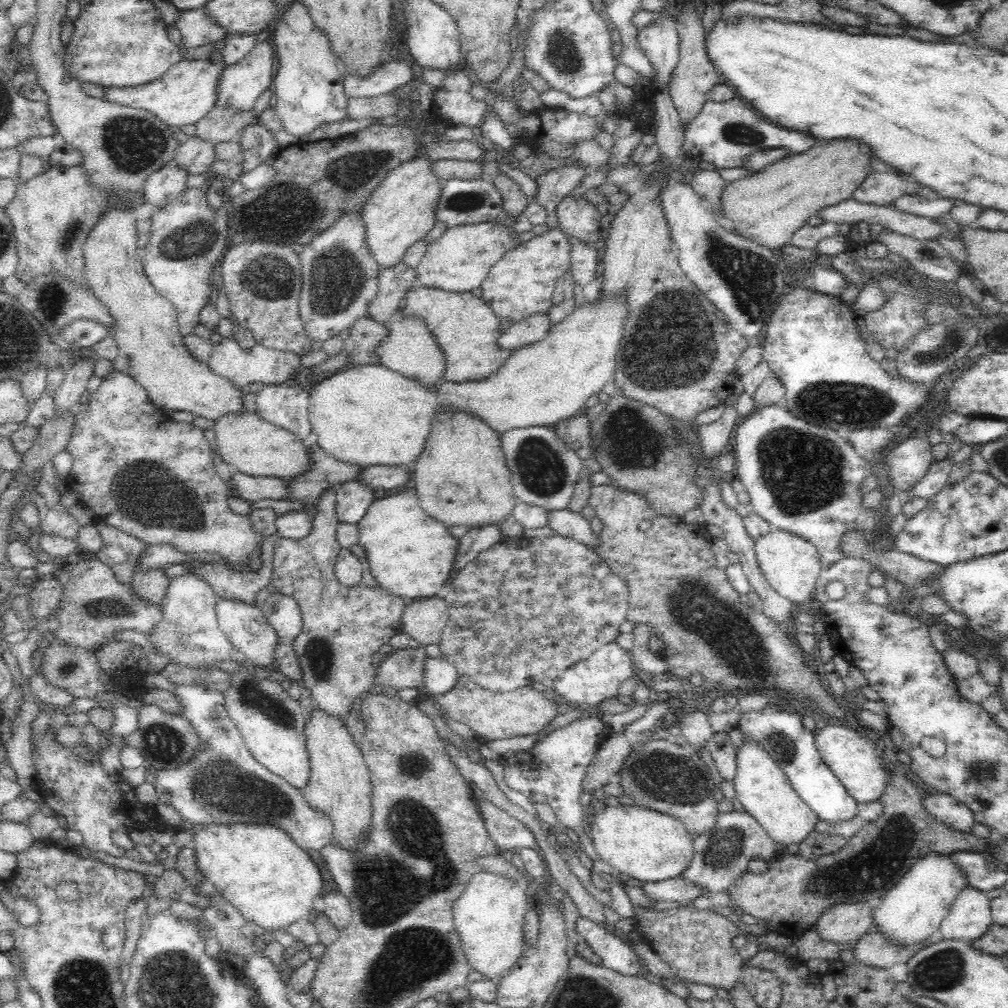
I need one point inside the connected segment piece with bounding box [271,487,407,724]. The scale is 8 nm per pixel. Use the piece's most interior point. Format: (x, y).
(342, 628)

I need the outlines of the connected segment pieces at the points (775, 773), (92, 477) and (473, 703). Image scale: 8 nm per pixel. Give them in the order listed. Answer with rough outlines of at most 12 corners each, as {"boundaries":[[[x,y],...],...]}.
{"boundaries":[[[744,737],[735,797],[784,849],[817,816],[758,741]],[[110,371],[63,482],[146,546],[246,567],[202,429]],[[459,675],[433,695],[484,742],[537,735],[558,703],[539,686],[508,692]]]}

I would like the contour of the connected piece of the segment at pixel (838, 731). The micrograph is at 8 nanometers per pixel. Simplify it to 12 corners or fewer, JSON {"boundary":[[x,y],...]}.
{"boundary":[[819,724],[820,760],[856,803],[879,801],[890,769],[870,733]]}

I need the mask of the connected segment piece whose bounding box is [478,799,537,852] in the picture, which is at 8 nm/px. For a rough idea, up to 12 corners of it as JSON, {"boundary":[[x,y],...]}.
{"boundary":[[488,800],[478,802],[498,852],[537,851],[533,834]]}

